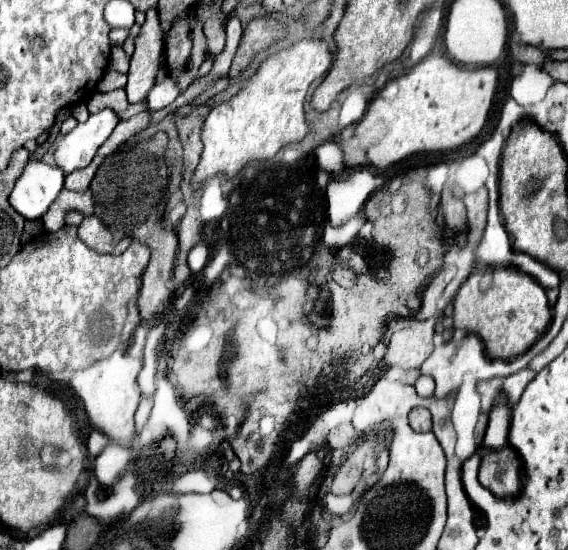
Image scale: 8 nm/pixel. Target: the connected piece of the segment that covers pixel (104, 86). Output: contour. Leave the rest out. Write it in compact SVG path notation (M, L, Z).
M108 70L102 80L99 80L97 90L99 92L110 92L110 90L116 90L117 88L124 88L127 82L127 75L122 72L116 72L116 70Z

